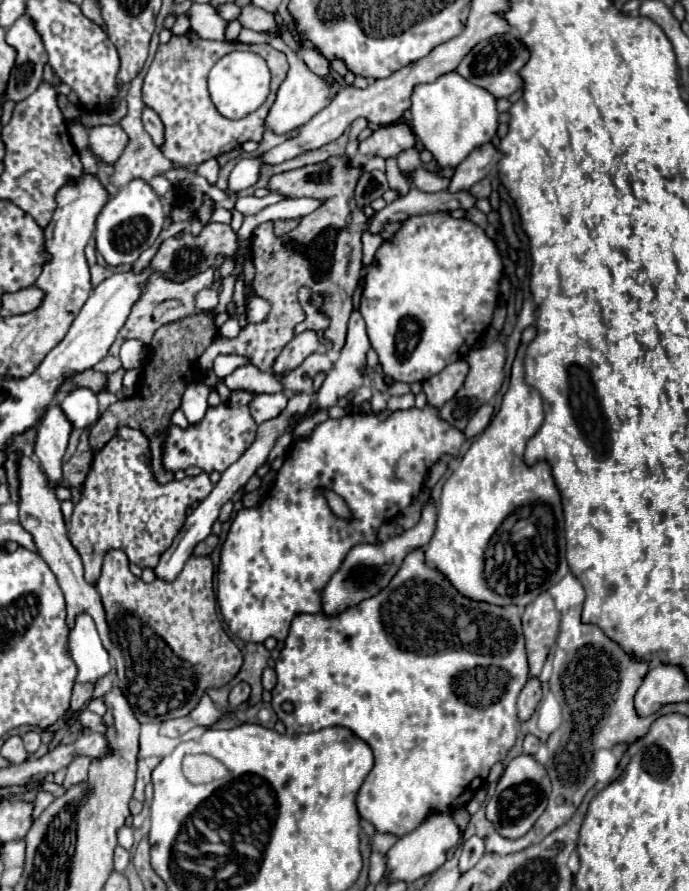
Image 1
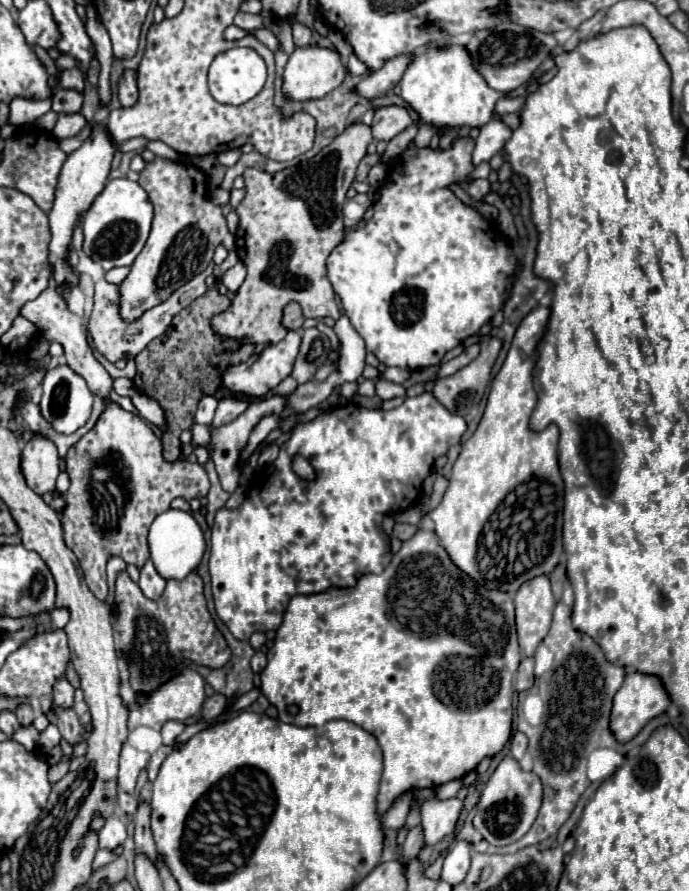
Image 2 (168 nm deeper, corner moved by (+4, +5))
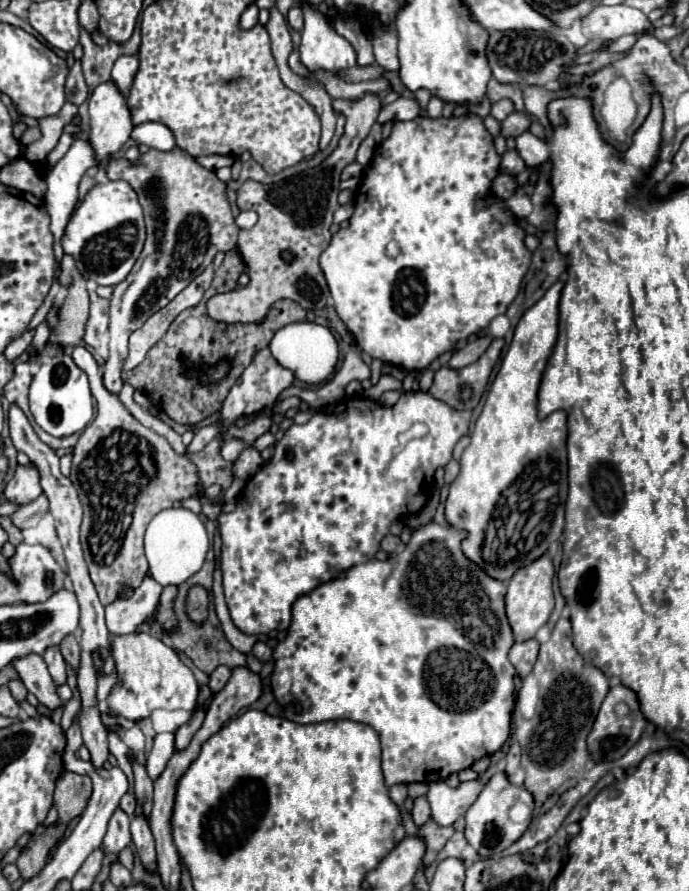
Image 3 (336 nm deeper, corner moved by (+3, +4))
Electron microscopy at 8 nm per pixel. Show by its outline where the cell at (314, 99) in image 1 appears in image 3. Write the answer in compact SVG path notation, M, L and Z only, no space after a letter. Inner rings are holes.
M303 1L305 13L305 27L301 39L301 61L307 69L327 69L327 71L341 71L357 65L357 53L353 45L341 37L331 21L317 11L313 5Z

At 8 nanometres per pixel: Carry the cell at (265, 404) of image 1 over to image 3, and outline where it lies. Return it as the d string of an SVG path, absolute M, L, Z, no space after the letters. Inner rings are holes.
M211 423L211 425L207 425L207 427L197 429L193 441L187 445L187 453L199 453L199 451L217 435L217 429L219 429L217 423Z

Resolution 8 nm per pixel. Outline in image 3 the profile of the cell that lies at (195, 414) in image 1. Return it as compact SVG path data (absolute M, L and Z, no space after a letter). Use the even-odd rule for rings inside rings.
M229 439L229 441L225 441L225 445L221 449L223 459L229 461L229 463L233 463L237 459L237 455L241 453L241 447L245 447L245 443L241 443L241 439Z

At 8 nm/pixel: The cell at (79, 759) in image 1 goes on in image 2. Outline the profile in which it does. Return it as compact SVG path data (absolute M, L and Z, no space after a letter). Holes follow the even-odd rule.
M54 710L56 712L56 726L62 734L62 738L70 744L70 746L76 746L84 740L82 736L82 724L78 722L78 716L74 710Z

